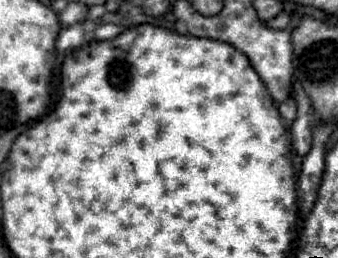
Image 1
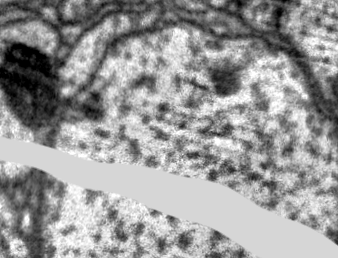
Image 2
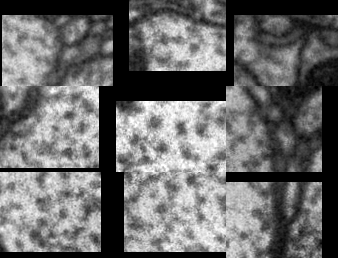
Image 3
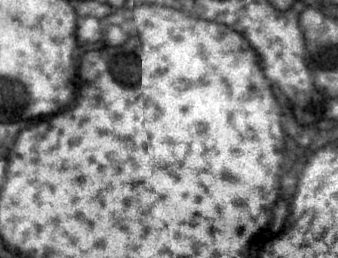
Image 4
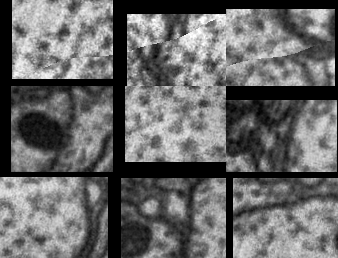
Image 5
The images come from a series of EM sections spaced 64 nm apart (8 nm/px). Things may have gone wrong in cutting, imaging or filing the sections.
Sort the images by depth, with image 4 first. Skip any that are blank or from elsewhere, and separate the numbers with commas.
4, 5, 1, 3, 2

